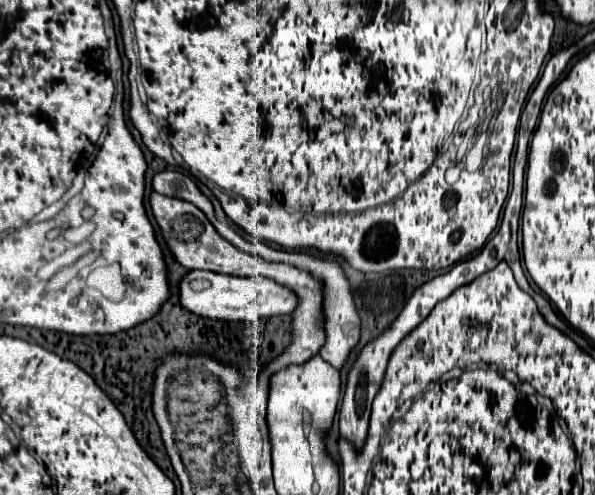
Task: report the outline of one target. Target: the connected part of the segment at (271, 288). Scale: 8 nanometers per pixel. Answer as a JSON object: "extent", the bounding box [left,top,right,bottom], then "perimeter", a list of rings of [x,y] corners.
{"extent":[180,271,298,323],"perimeter":[[[190,271],[180,283],[180,303],[184,309],[210,319],[222,321],[250,321],[258,323],[262,317],[290,315],[298,307],[296,293],[282,287],[268,277],[230,277],[214,271]]]}

